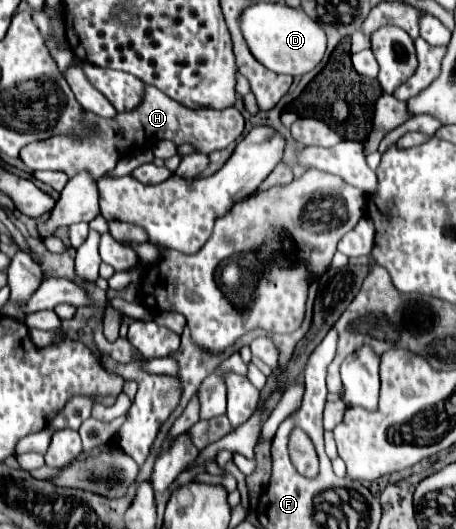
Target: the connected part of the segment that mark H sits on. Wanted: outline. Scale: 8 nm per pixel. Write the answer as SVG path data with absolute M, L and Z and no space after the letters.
M145 85L145 101L129 113L119 113L113 121L97 117L93 113L85 113L85 119L89 123L95 121L95 125L101 129L101 133L93 139L77 139L71 141L69 137L51 137L45 141L37 141L33 145L25 145L21 149L21 159L23 163L31 169L49 169L49 171L63 171L67 177L73 177L79 171L89 171L93 173L95 179L103 177L105 173L113 171L117 161L131 151L137 149L152 150L161 139L169 139L175 145L181 143L191 143L199 153L213 153L229 147L233 141L237 141L245 129L243 115L239 109L229 107L229 109L189 109L173 99L169 99L165 93L157 91L153 85Z

